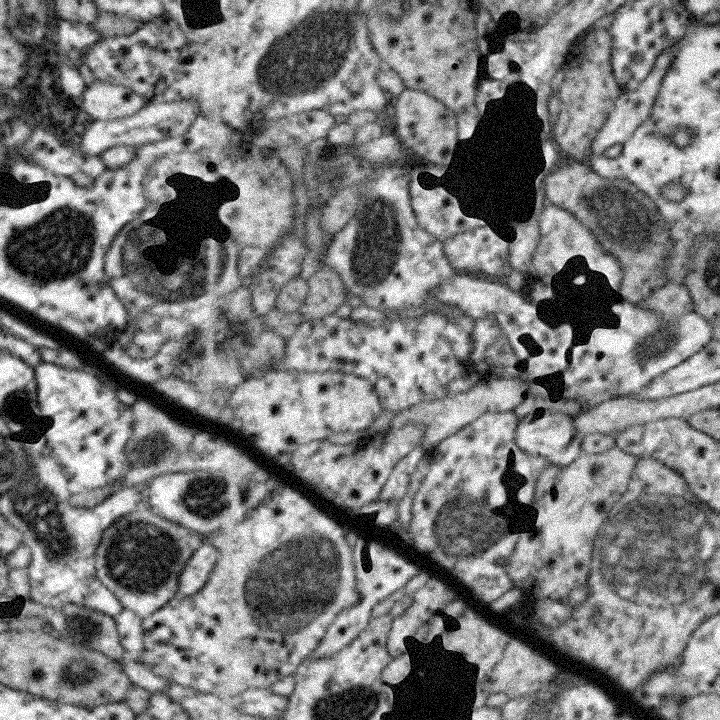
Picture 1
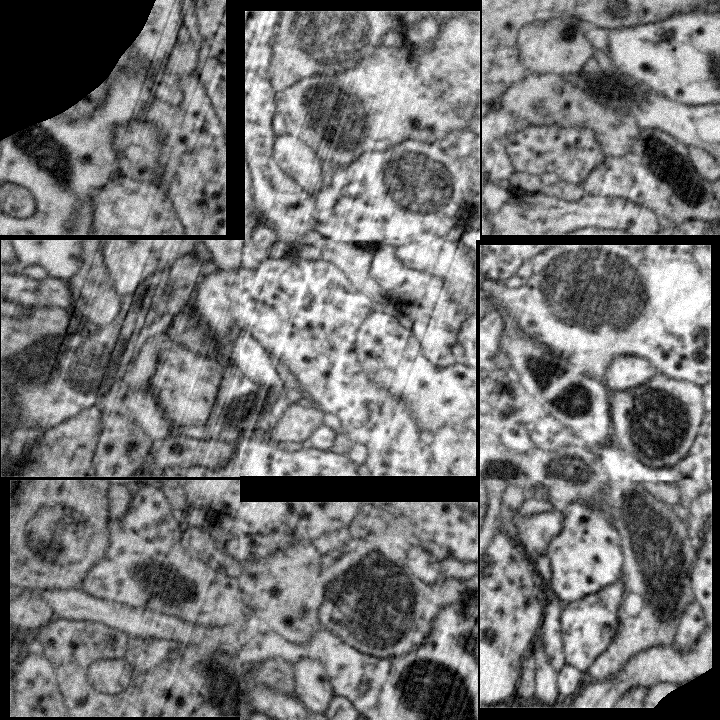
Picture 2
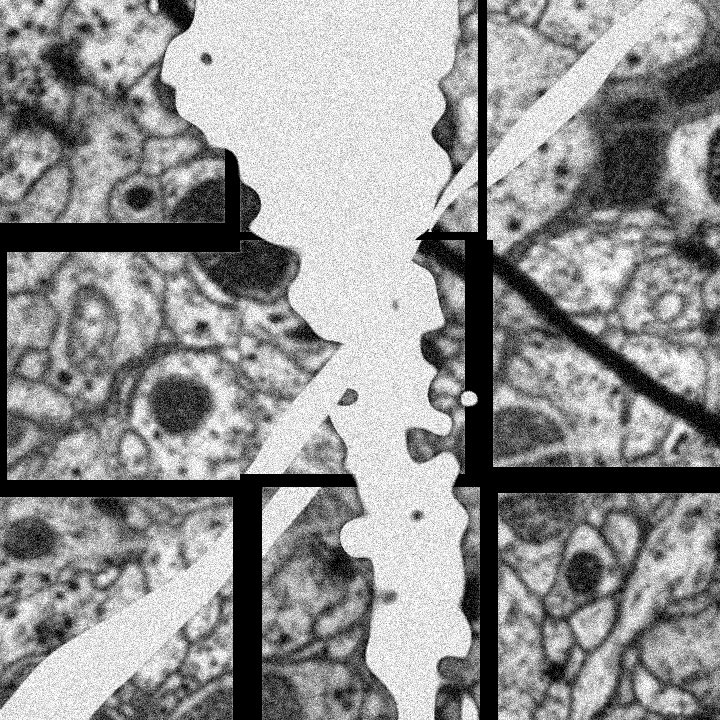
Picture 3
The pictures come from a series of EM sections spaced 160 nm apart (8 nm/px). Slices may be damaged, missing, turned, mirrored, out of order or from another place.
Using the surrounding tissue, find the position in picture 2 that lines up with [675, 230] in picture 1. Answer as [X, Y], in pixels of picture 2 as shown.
[49, 177]

